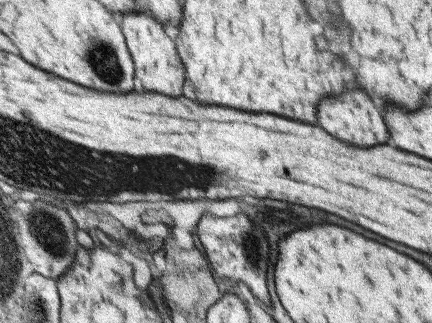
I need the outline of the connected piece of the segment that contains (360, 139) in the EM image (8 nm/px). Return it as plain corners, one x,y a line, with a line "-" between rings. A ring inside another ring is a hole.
352,89
343,92
341,95
327,96
318,103
319,107
319,127
323,127
327,133
335,135
335,139
343,143
351,143
357,147
371,147
385,143
387,131
383,125
380,108
377,103
367,97
363,89
-
379,111
379,113
377,113

